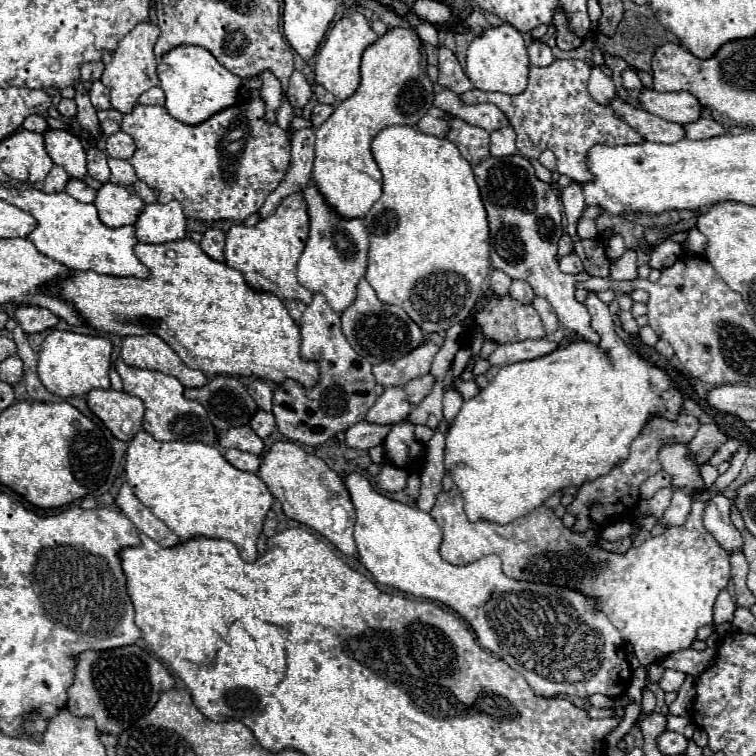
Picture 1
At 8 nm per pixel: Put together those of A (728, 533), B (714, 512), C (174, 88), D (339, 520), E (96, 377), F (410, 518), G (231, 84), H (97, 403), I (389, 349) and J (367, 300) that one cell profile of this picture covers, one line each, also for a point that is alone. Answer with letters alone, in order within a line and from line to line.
A B
C G
D
E
F
H
I J

